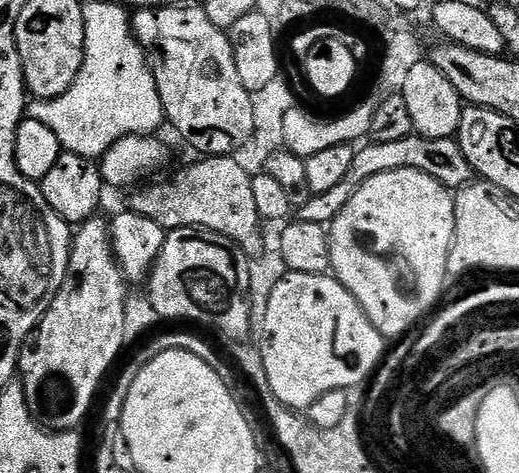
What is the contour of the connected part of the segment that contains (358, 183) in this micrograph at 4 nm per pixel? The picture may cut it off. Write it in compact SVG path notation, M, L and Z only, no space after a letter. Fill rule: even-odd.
M412 135L405 139L396 139L394 143L371 141L356 148L353 164L349 167L348 173L345 174L345 179L341 179L341 183L335 184L330 191L313 193L307 202L298 206L298 220L330 226L335 217L341 215L345 203L349 203L352 195L369 179L373 179L373 175L385 175L385 171L401 171L402 169L421 171L425 175L437 179L446 189L452 191L464 189L473 180L473 170L469 159L465 159L465 151L461 151L455 137L425 139L418 135ZM363 147L364 149L362 149Z

